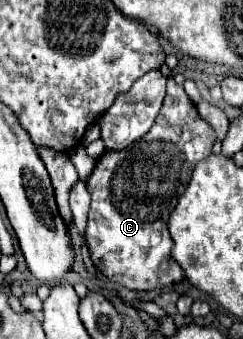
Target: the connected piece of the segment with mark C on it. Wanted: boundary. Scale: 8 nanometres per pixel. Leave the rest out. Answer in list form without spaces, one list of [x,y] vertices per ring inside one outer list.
[[[170,77],[164,105],[152,129],[124,151],[104,153],[88,179],[92,205],[86,239],[92,263],[110,281],[132,291],[148,291],[184,281],[184,271],[172,261],[168,215],[184,193],[200,159],[212,153],[216,133],[204,121],[182,85]]]

